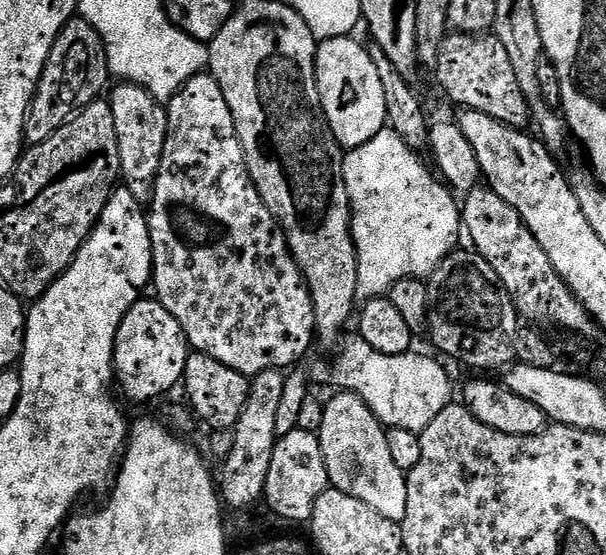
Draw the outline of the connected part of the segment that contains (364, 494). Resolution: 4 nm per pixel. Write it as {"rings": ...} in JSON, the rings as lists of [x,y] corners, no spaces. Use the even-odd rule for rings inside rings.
{"rings":[[[340,391],[337,397],[339,398],[333,399],[326,406],[321,424],[319,428],[317,427],[320,448],[323,450],[324,459],[328,462],[326,472],[329,486],[365,502],[378,515],[389,516],[391,510],[388,508],[391,508],[391,501],[387,496],[387,489],[379,486],[379,476],[381,476],[379,464],[397,462],[393,444],[388,440],[386,436],[388,433],[382,422],[372,414],[358,394]],[[369,444],[375,450],[383,450],[383,458],[367,450]]]}

